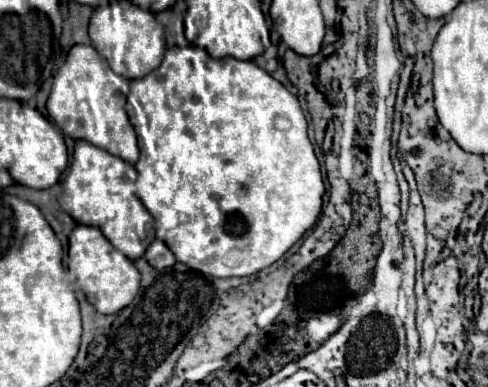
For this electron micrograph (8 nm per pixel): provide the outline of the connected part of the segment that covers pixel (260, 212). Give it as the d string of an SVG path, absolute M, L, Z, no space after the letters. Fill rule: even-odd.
M195 45L187 47L171 47L165 53L163 63L159 69L149 73L143 79L133 79L130 82L130 92L127 96L125 110L130 123L133 125L138 145L140 157L135 165L138 177L135 181L135 193L147 207L147 211L155 219L155 231L157 239L165 241L169 249L173 249L173 255L177 261L185 263L189 269L195 269L207 277L247 277L253 275L275 261L279 261L285 251L295 245L307 229L315 225L315 221L321 215L321 205L323 205L323 177L321 177L321 167L315 157L313 145L307 135L307 121L301 111L301 105L295 95L291 95L277 79L273 79L267 71L257 67L253 61L239 61L239 59L213 59L205 49L199 49Z

